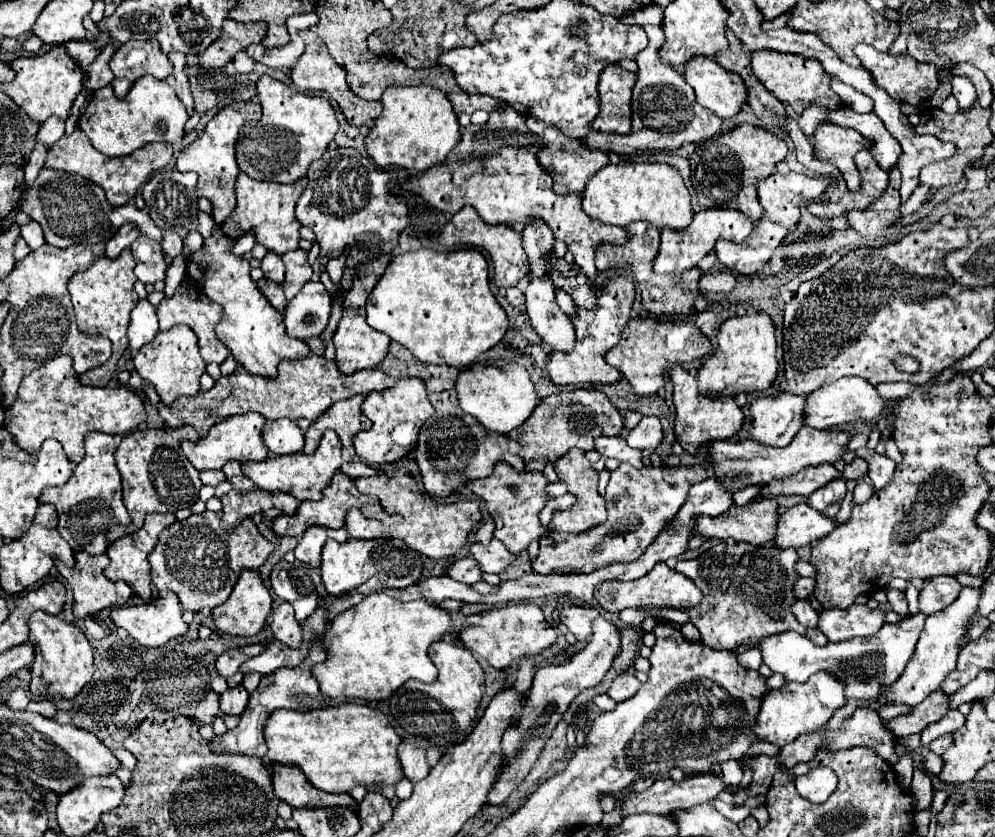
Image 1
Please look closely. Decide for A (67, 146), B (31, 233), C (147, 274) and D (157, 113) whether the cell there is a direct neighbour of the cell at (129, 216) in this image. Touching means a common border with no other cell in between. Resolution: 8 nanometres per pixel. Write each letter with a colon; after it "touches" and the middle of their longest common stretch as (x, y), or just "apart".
A: touches (89, 180)
B: touches (41, 229)
C: touches (150, 238)
D: apart

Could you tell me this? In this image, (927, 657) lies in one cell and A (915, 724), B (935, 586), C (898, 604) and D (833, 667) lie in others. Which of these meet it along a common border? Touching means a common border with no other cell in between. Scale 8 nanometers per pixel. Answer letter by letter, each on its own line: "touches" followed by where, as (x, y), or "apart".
A: touches (927, 696)
B: touches (948, 604)
C: apart
D: touches (907, 661)

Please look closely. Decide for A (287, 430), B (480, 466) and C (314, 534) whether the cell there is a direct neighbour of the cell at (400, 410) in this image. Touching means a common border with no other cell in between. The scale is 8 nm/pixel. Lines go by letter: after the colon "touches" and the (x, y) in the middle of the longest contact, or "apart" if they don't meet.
A: apart
B: touches (425, 421)
C: apart

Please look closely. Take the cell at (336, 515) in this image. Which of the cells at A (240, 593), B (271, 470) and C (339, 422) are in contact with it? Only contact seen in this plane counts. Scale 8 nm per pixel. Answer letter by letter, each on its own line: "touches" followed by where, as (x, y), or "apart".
A: apart
B: touches (322, 491)
C: apart

